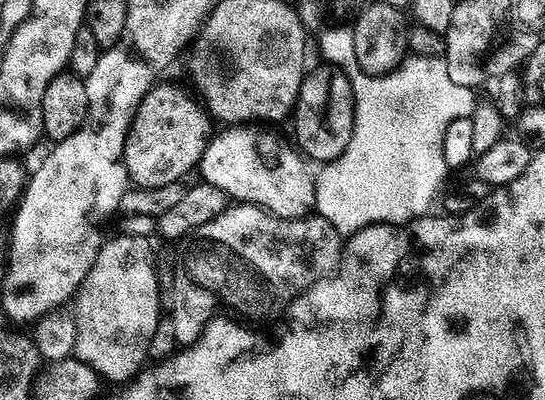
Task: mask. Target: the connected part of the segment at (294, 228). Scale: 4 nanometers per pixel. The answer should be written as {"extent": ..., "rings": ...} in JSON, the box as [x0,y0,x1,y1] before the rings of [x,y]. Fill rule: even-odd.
{"extent":[169,204,344,346],"rings":[[[239,204],[227,207],[225,212],[217,216],[212,222],[206,222],[204,226],[200,226],[196,230],[192,230],[186,236],[183,236],[180,241],[180,247],[176,252],[176,263],[174,266],[174,287],[172,289],[172,297],[174,301],[170,304],[169,319],[174,322],[174,334],[177,343],[182,346],[189,345],[192,338],[202,333],[203,328],[215,315],[213,296],[218,296],[218,300],[226,308],[231,308],[243,321],[254,322],[250,320],[270,320],[273,316],[281,317],[286,309],[290,307],[298,296],[307,292],[317,280],[323,280],[324,277],[330,275],[331,272],[338,269],[338,263],[342,261],[342,249],[344,247],[343,237],[338,235],[338,231],[332,226],[332,222],[328,222],[323,216],[317,214],[307,214],[296,220],[285,220],[279,216],[273,216],[270,212],[265,212],[262,208],[257,208],[254,204]]]}

